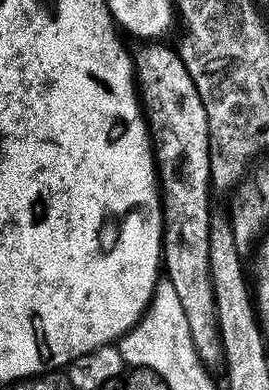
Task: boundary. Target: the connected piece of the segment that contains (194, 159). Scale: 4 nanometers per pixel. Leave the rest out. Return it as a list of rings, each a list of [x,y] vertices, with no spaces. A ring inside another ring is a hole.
[[[148,43],[141,46],[144,48],[138,53],[133,54],[136,85],[148,121],[152,150],[156,156],[156,174],[164,208],[162,267],[166,272],[166,278],[174,285],[174,293],[178,293],[182,309],[185,310],[196,356],[206,367],[214,369],[214,366],[218,367],[223,362],[223,347],[216,324],[216,302],[212,276],[209,273],[210,221],[214,218],[212,203],[208,197],[208,193],[212,193],[214,189],[210,177],[210,125],[206,125],[206,109],[202,106],[202,97],[198,97],[198,89],[194,89],[194,81],[181,61],[179,52],[164,45],[166,44]]]

